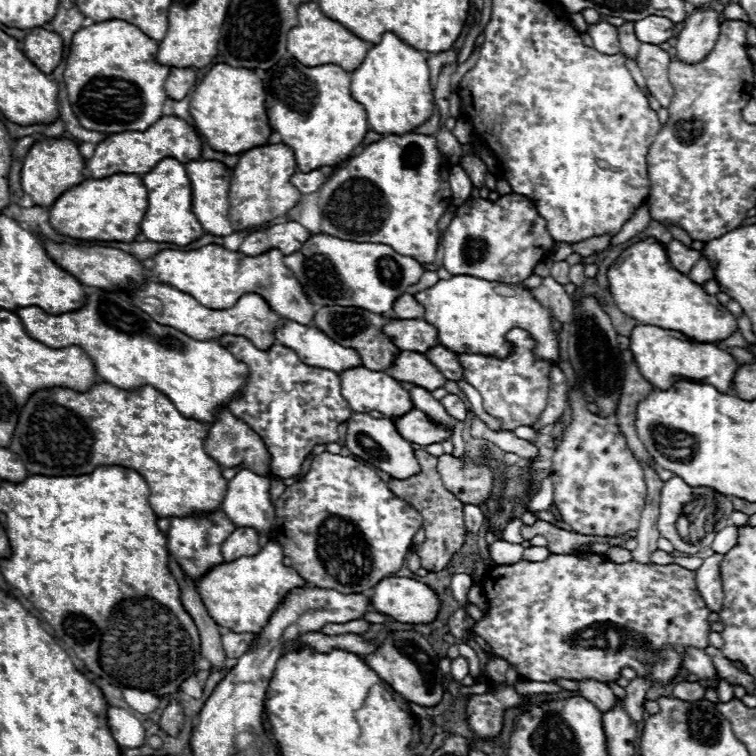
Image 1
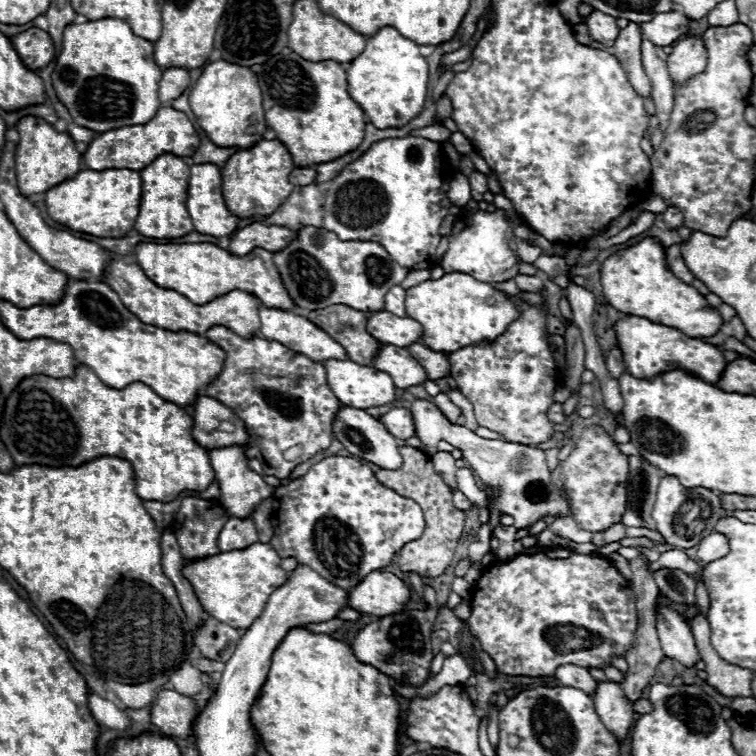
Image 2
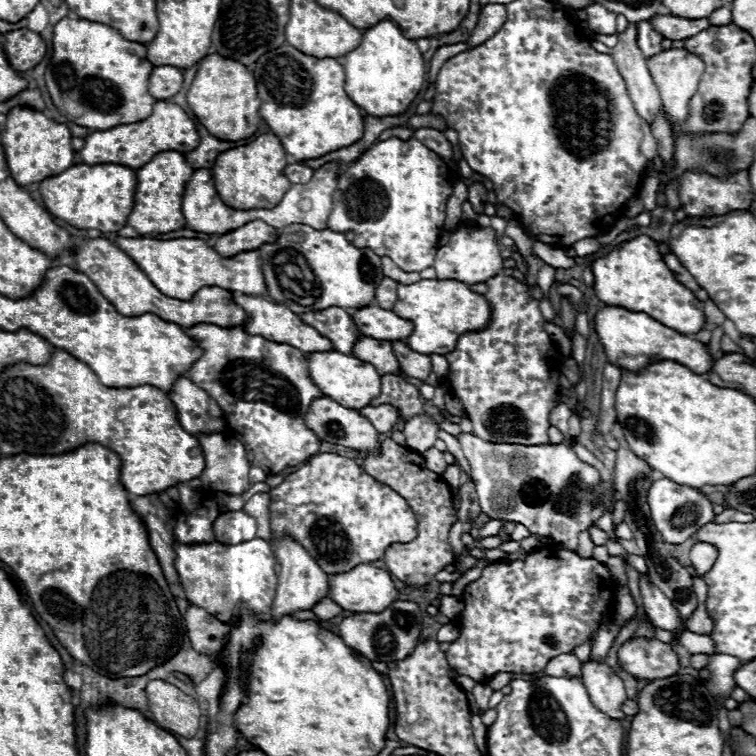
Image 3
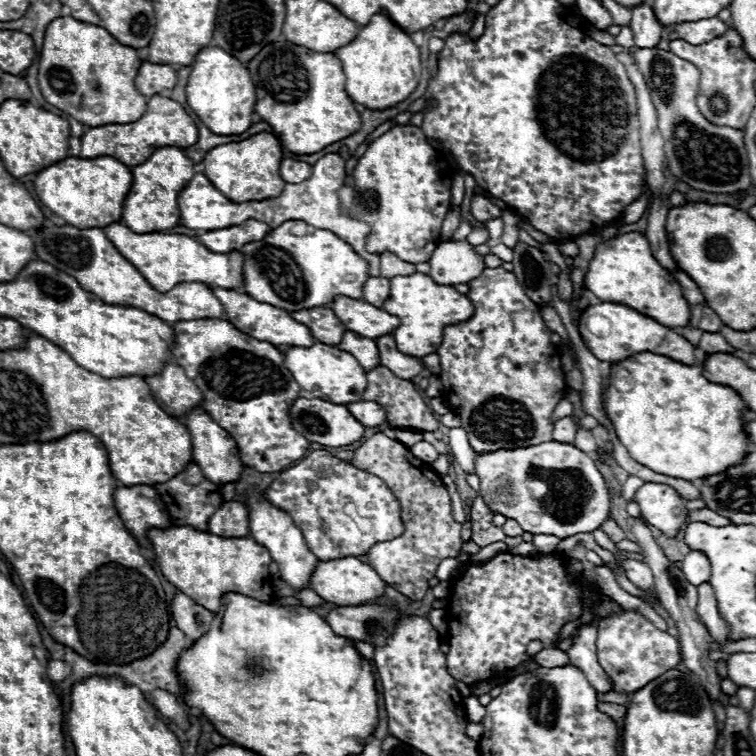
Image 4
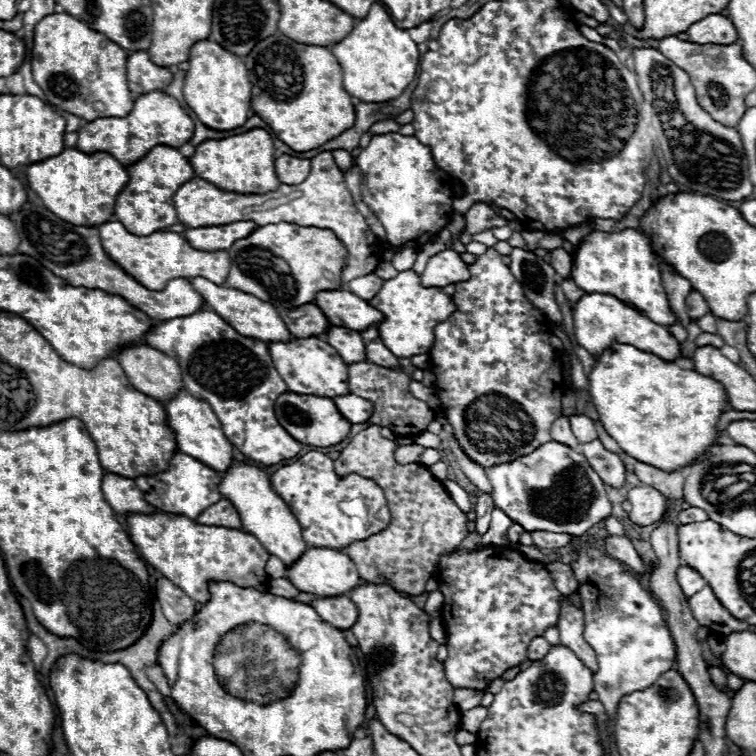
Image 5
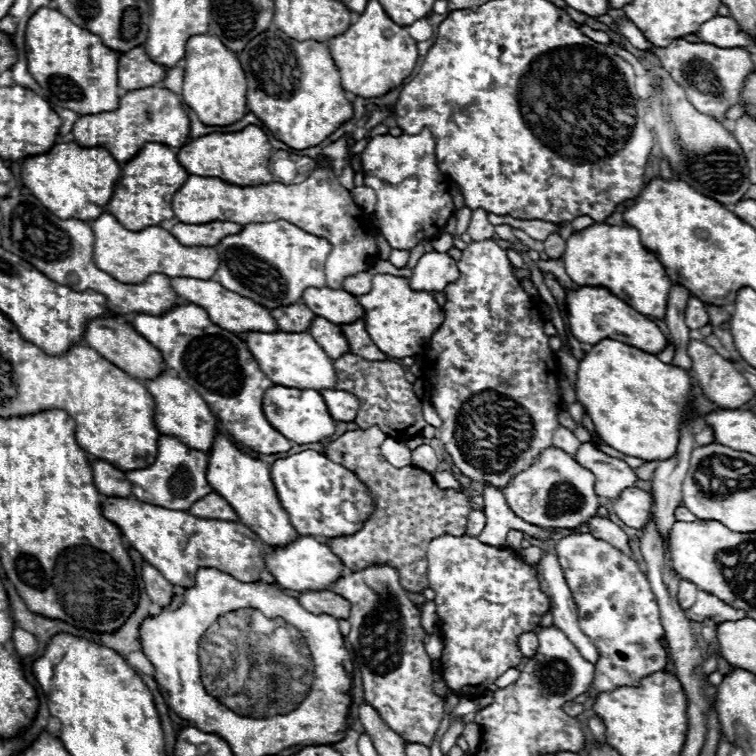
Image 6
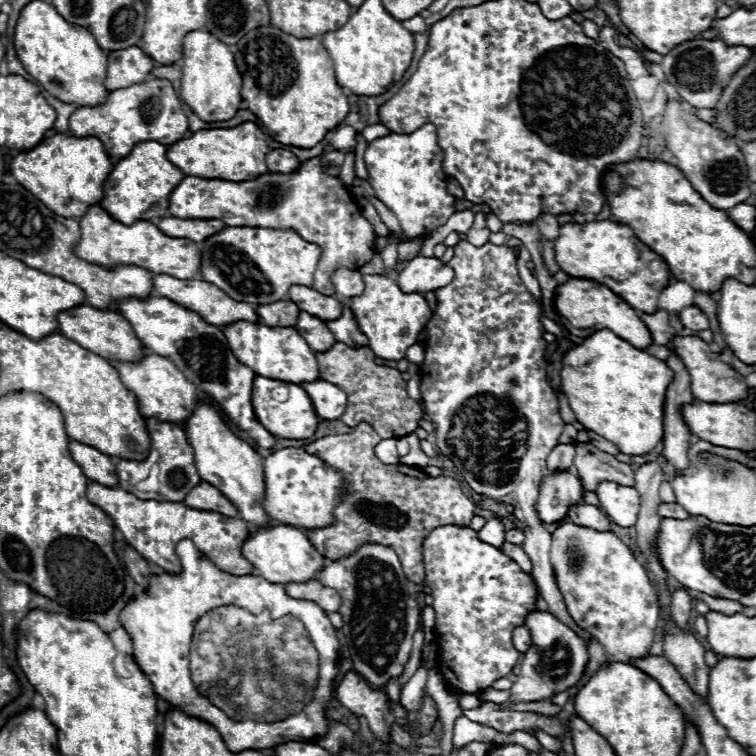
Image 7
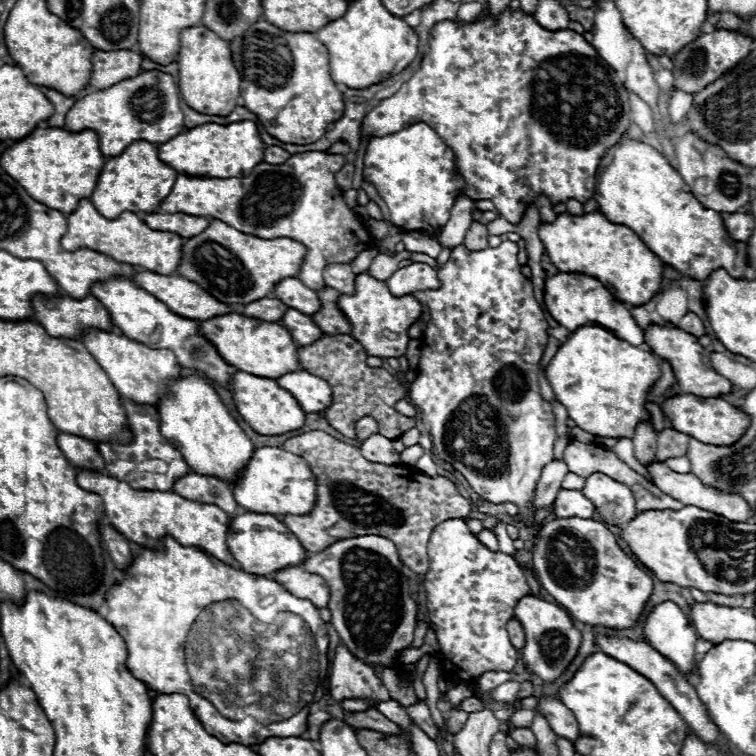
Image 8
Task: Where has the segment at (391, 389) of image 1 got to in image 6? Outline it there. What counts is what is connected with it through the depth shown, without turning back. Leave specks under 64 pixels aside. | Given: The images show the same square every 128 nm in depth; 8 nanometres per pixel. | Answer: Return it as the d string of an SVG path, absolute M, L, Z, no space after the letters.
M248 332L242 336L242 340L248 344L252 356L258 360L260 370L264 370L264 374L272 378L274 384L296 386L298 390L318 390L318 392L336 388L334 362L322 350L322 346L312 338L312 334L308 332L300 332L300 334Z

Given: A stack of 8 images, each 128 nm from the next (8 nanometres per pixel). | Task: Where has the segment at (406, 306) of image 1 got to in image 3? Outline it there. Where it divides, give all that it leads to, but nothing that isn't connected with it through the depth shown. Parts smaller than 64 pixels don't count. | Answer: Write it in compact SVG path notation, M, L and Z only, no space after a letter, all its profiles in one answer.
M384 278L380 282L380 286L376 288L376 304L384 310L394 310L394 304L396 304L396 298L398 298L398 290L396 290L398 282L390 280L390 278Z

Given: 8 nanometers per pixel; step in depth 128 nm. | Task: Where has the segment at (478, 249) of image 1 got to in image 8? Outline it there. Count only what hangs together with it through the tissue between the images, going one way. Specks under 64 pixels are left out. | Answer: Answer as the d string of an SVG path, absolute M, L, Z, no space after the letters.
M414 262L406 268L396 270L388 280L386 280L388 288L392 290L392 294L400 296L400 294L412 294L418 290L434 290L440 288L440 280L436 274L436 268L422 264L422 262Z

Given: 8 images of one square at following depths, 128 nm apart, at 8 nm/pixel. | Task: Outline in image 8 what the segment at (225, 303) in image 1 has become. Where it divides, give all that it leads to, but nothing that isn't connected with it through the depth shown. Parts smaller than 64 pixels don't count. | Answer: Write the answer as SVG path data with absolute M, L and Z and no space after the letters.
M80 200L76 212L68 214L68 232L62 236L62 248L74 252L78 248L90 248L94 252L112 256L118 262L128 262L134 266L142 266L150 272L158 272L164 276L176 274L182 260L182 244L184 238L174 232L152 230L142 222L142 218L134 212L124 212L116 220L104 218L90 200Z

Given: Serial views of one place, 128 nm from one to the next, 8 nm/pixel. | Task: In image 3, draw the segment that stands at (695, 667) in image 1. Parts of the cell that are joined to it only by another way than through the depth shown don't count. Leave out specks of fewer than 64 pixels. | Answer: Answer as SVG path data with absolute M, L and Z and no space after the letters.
M644 574L640 578L640 592L642 592L642 600L644 600L644 610L650 618L650 622L656 628L672 632L672 636L674 636L672 642L674 642L676 636L684 632L684 624L682 624L678 610L672 606L672 602L668 602L668 598Z

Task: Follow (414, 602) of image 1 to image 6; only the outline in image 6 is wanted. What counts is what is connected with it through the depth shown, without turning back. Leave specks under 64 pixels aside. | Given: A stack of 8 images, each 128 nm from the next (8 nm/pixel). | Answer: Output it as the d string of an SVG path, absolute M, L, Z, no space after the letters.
M300 536L286 548L276 548L274 554L266 556L266 566L274 574L276 584L288 590L328 590L336 578L342 576L342 560L322 542L312 536Z

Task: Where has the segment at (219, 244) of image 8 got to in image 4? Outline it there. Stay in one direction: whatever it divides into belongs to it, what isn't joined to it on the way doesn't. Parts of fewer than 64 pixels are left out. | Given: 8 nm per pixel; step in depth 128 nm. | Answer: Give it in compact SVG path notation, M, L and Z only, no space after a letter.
M288 220L272 228L262 240L242 248L244 254L244 292L252 298L298 312L316 306L328 306L332 298L344 294L362 298L368 276L368 262L360 258L350 244L330 230L314 228L302 220Z

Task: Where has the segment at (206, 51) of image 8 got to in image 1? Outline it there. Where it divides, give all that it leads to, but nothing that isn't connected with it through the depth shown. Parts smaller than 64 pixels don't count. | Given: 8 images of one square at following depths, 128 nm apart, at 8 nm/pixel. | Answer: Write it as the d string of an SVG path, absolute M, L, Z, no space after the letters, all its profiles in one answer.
M216 64L198 84L190 100L190 116L194 128L204 136L212 150L226 154L240 154L258 146L266 146L272 134L272 126L266 114L266 92L262 80L248 68L232 68L228 64Z

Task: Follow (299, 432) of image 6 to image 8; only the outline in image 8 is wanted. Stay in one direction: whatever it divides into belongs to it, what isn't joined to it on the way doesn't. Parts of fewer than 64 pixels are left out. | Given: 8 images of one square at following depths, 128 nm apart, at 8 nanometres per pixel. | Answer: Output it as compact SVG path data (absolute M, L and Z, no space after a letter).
M238 372L232 378L232 392L234 392L234 402L236 408L240 412L240 416L258 432L264 436L278 436L284 432L292 432L292 430L300 430L306 422L306 414L302 410L302 406L298 404L298 400L284 388L278 386L276 380L272 378L262 378L262 376L254 376L248 372Z

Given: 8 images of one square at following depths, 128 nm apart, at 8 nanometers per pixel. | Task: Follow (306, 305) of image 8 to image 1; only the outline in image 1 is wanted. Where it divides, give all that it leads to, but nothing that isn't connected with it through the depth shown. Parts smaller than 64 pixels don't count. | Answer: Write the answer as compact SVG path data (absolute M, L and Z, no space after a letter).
M392 320L382 328L400 350L420 350L420 354L438 346L438 330L426 320Z

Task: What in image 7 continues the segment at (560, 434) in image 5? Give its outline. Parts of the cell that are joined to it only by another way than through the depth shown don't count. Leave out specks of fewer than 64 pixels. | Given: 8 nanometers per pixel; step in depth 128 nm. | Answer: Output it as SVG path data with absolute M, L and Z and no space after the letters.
M558 444L548 454L548 472L552 470L572 470L574 460L574 444Z

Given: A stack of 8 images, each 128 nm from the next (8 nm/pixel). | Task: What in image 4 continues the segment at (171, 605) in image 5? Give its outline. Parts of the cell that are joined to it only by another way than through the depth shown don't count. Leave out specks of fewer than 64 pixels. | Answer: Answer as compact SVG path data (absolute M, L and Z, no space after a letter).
M176 592L172 600L172 616L176 620L176 626L184 634L188 634L192 642L202 638L210 630L210 624L214 620L214 614L210 610L206 610L204 606L198 606L192 598L188 598L182 592Z

